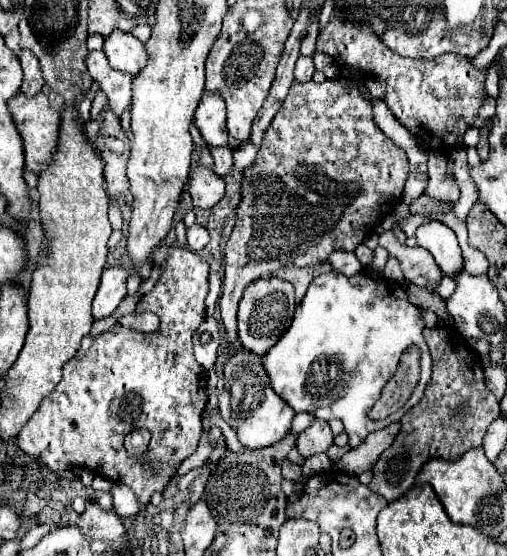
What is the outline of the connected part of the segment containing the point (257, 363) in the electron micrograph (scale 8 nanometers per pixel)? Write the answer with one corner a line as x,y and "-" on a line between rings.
245,348
237,350
237,354
231,354
225,364
225,390
219,394
219,410
223,420
237,430
239,442
251,450
271,446
285,438
295,416
293,408
281,402
281,396
277,396
277,392
269,386
263,358

